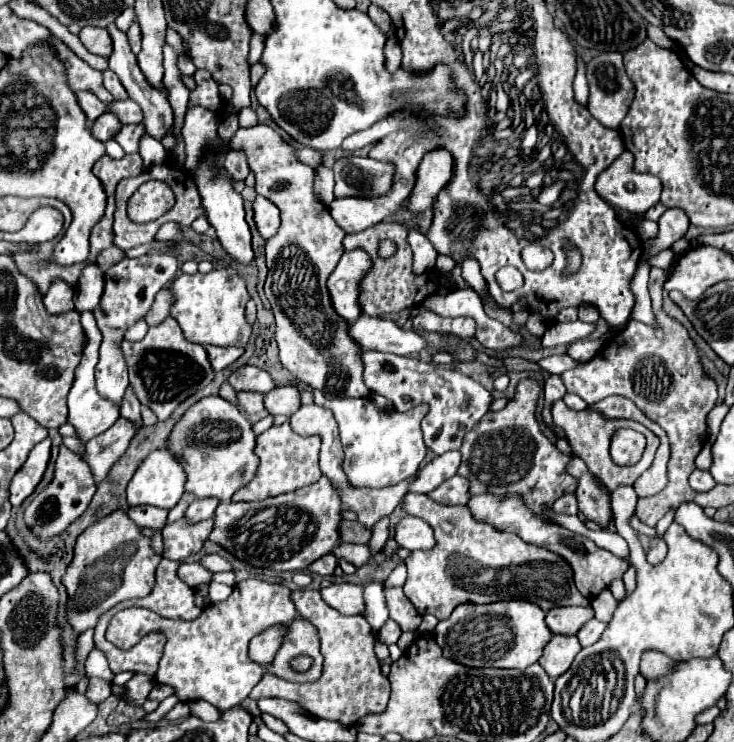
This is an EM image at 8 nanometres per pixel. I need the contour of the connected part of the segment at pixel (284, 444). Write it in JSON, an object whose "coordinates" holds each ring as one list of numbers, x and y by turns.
{"coordinates":[[284,423,282,427,270,427,268,431,256,437,254,453,258,455,260,463,254,479,246,487,240,487,236,491,232,501,262,501,316,483,322,477,322,471,318,467,318,451,318,437,300,437,290,429,288,423]]}

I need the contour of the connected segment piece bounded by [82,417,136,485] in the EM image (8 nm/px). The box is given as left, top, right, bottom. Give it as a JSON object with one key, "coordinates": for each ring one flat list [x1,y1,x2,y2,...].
{"coordinates":[[120,417,108,431,104,431,102,435,98,435,86,443,86,451,84,451,82,459,88,463,96,485,108,477,112,465,128,449,134,433,136,433,134,425]]}

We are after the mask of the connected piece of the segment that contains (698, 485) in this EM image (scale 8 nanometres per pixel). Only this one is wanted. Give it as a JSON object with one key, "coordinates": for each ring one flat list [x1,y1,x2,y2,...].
{"coordinates":[[696,468,690,475,689,485,696,491,710,491,716,483,714,483,714,477,710,475,710,471]]}

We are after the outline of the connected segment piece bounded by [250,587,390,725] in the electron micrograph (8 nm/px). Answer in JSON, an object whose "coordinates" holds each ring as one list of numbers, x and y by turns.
{"coordinates":[[316,587,296,589,290,593,290,599,298,611,298,617,312,623,320,637,320,651,324,657,322,675,314,683,290,683,278,679,272,673,264,673,262,681,252,689,252,699,264,697,280,697,300,703,308,713,338,721,344,725,356,725,360,717,368,713,378,713,386,709,390,697,390,681,380,671,380,661,374,655,374,639,370,635,370,625,362,615,340,615,336,609,328,607,320,599,320,591]]}

